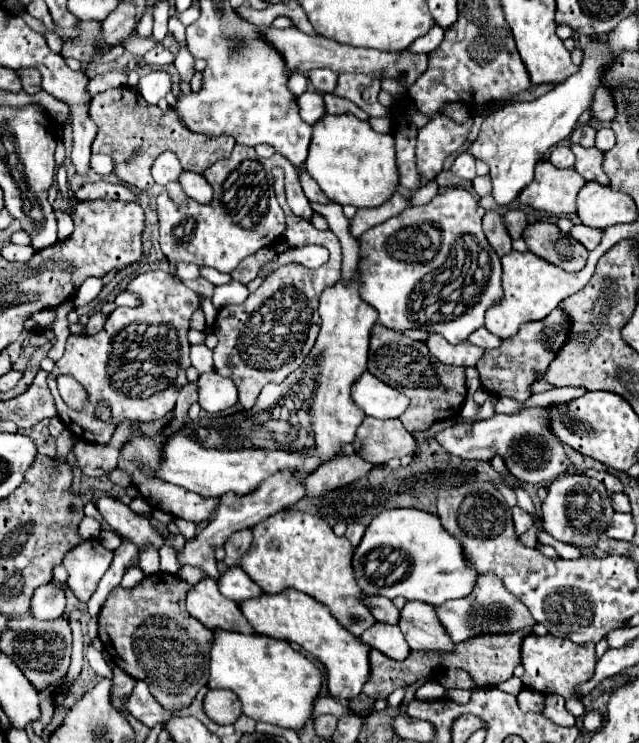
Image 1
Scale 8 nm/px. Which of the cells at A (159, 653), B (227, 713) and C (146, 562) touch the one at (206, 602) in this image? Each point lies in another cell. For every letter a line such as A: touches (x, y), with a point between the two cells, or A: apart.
A: touches (193, 615)
B: apart
C: apart

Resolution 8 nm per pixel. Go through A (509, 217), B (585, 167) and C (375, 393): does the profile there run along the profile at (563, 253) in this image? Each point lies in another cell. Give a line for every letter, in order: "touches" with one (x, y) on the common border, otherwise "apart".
A: touches (524, 228)
B: apart
C: apart

